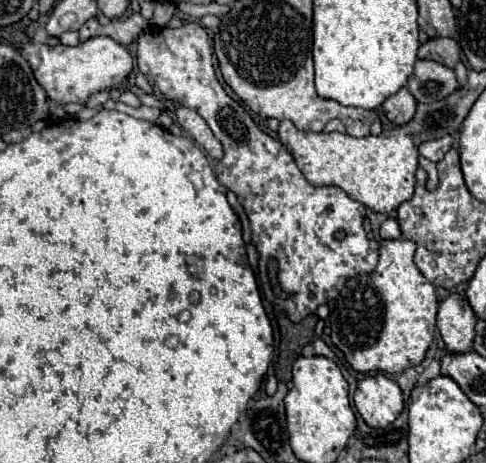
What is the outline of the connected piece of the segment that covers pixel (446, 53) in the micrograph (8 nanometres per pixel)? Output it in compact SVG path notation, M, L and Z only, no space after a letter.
M430 38L418 50L418 58L442 62L448 68L454 68L458 62L458 44L452 38Z

